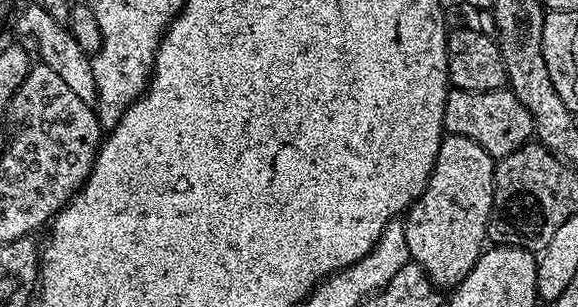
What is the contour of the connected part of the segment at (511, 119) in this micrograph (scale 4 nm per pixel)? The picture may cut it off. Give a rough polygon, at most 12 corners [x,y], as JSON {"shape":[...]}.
{"shape":[[452,89],[448,135],[496,160],[534,135],[532,114],[510,89]]}

